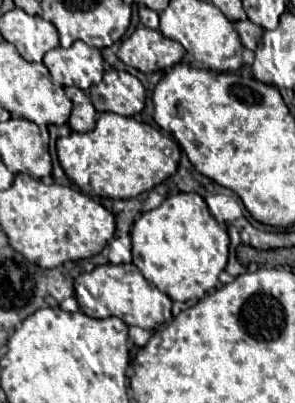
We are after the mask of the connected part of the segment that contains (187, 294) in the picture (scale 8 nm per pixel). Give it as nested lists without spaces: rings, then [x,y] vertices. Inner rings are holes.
[[[175,194],[165,198],[165,202],[149,212],[143,212],[141,218],[133,224],[131,230],[133,238],[133,264],[141,270],[141,274],[155,284],[161,292],[169,294],[173,302],[172,314],[177,316],[187,309],[184,302],[187,300],[199,300],[205,296],[207,290],[217,286],[219,274],[227,266],[227,250],[229,250],[229,236],[227,232],[217,224],[217,220],[211,216],[205,200],[199,194]],[[145,260],[173,260],[173,276],[167,278],[165,284],[157,268],[151,268],[151,262]]]

